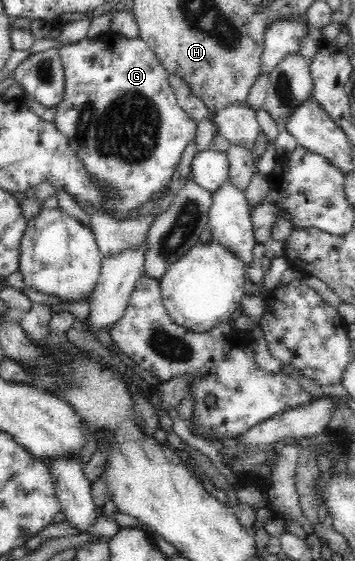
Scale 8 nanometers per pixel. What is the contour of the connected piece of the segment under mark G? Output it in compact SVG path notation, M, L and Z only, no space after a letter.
M108 31L103 33L98 41L86 41L86 38L84 38L82 41L77 41L73 44L63 44L58 50L66 79L64 99L55 107L56 127L61 134L64 134L68 138L69 148L80 158L82 165L88 170L93 181L101 186L101 191L105 194L105 210L113 217L122 219L123 214L130 213L131 210L146 203L152 195L158 193L160 190L167 189L168 183L172 179L172 173L174 173L174 165L178 163L178 159L180 159L186 143L191 139L195 139L196 125L198 123L188 117L186 112L178 106L172 87L170 87L170 83L168 82L167 71L162 67L158 56L139 37L124 37L118 32Z

